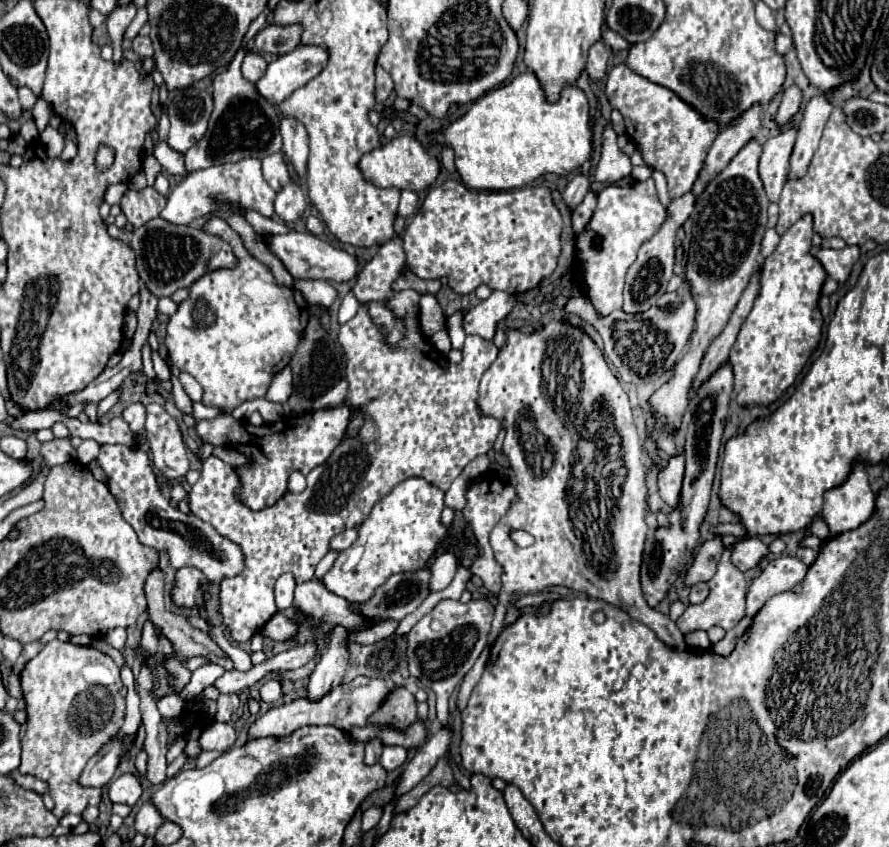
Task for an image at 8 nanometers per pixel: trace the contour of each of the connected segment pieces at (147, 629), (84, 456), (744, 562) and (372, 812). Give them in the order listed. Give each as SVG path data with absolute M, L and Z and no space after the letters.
M147 619L143 625L143 639L141 639L143 647L151 647L151 651L159 651L159 643L157 643L157 633L153 623Z
M87 439L87 441L83 441L83 443L79 445L79 449L77 449L77 461L83 463L83 465L89 465L91 461L97 459L97 453L99 453L99 443Z
M745 537L737 543L731 543L729 551L731 551L733 565L741 571L755 567L769 553L767 545L759 537Z
M369 807L367 811L363 811L363 831L373 829L379 823L381 815L383 815L383 807Z

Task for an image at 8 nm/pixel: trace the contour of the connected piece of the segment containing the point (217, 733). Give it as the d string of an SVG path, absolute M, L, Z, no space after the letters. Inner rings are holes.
M213 721L209 723L201 737L199 737L199 745L203 751L209 751L209 749L217 749L217 751L227 751L233 747L237 739L237 733L231 725L227 723L219 723L219 721Z

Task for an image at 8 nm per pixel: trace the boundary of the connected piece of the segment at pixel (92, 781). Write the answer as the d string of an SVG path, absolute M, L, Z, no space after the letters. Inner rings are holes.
M123 735L113 737L109 743L105 743L87 763L85 771L79 777L79 783L85 787L103 787L111 781L111 777L115 775L117 765L121 763L121 759L131 751L131 747L135 745L135 737L125 739Z

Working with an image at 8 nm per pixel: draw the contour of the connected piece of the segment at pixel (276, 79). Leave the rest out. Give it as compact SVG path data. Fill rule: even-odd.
M297 47L291 53L269 63L265 75L255 83L255 87L271 105L279 105L295 89L303 87L315 75L319 75L319 71L323 71L327 65L327 59L329 55L323 47Z

